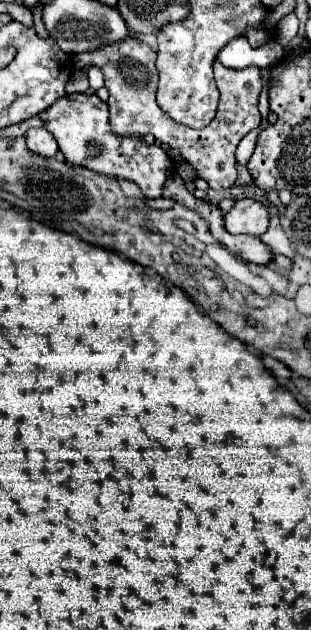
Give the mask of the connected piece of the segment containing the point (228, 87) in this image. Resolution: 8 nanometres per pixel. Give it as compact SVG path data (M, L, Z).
M129 36L123 42L103 46L89 54L77 54L75 66L97 66L101 68L105 76L105 86L109 88L109 110L111 110L111 130L119 136L127 134L153 134L159 144L167 144L171 148L177 148L197 174L209 182L213 190L225 190L231 188L237 180L237 160L235 150L239 140L251 130L257 128L261 122L261 114L257 110L259 94L263 88L263 78L259 68L251 66L245 70L227 70L219 62L215 66L215 80L217 88L221 92L221 104L213 118L213 122L203 130L193 130L183 124L175 124L155 102L157 86L159 86L159 74L155 68L155 52L137 38Z

